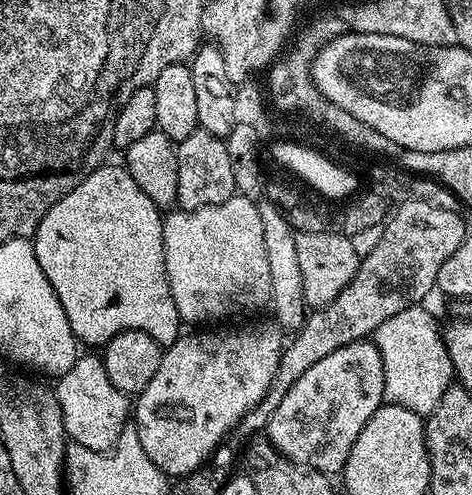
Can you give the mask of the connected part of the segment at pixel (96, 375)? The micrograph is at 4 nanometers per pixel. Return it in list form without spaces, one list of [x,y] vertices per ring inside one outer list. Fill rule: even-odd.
[[[80,355],[75,366],[58,379],[55,391],[63,412],[66,437],[72,443],[96,452],[107,452],[115,447],[130,421],[131,402],[126,393],[112,386],[104,361],[98,355]]]

